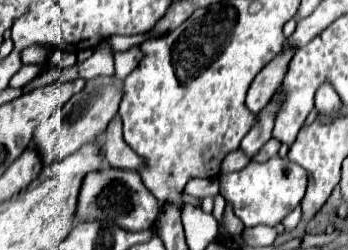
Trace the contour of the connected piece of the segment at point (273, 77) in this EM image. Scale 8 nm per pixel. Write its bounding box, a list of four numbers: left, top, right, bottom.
[246,52,294,114]

